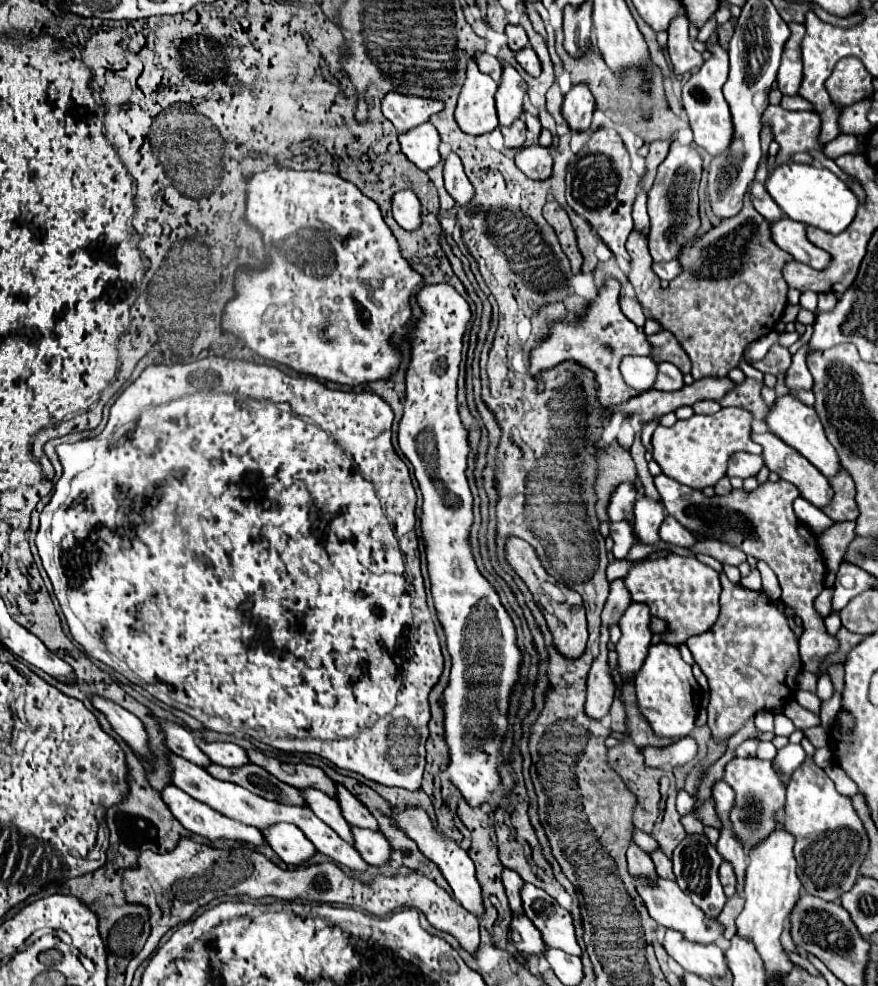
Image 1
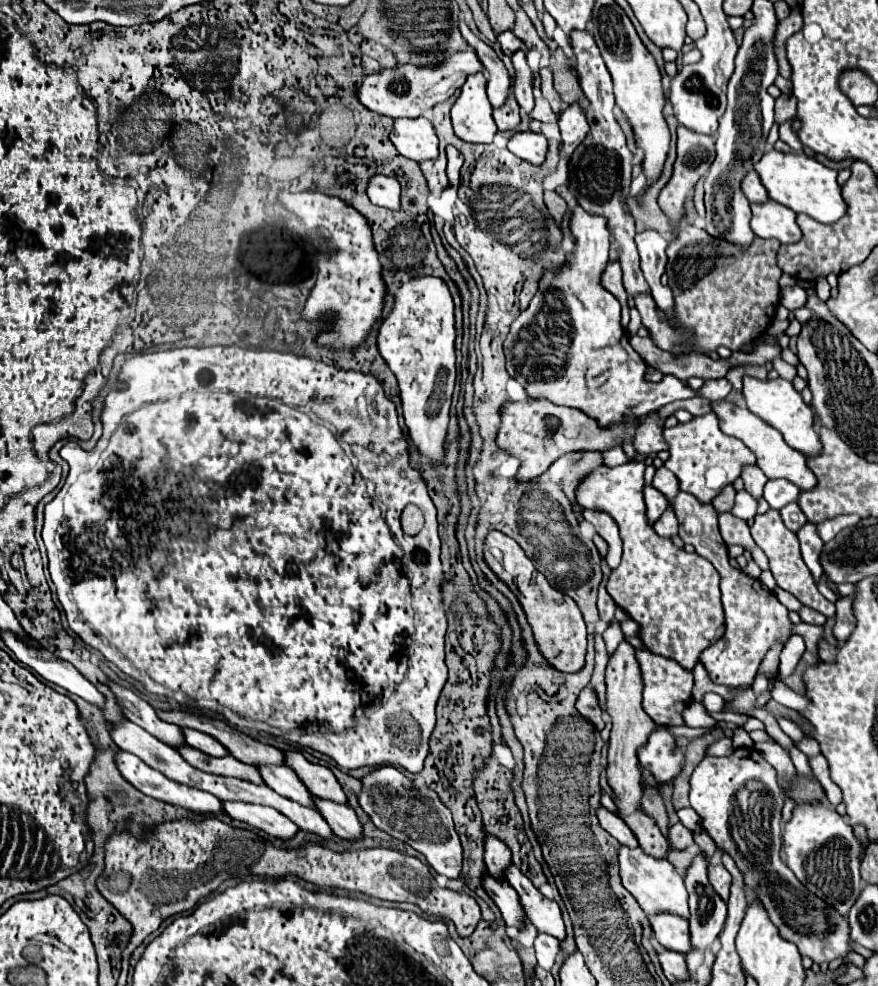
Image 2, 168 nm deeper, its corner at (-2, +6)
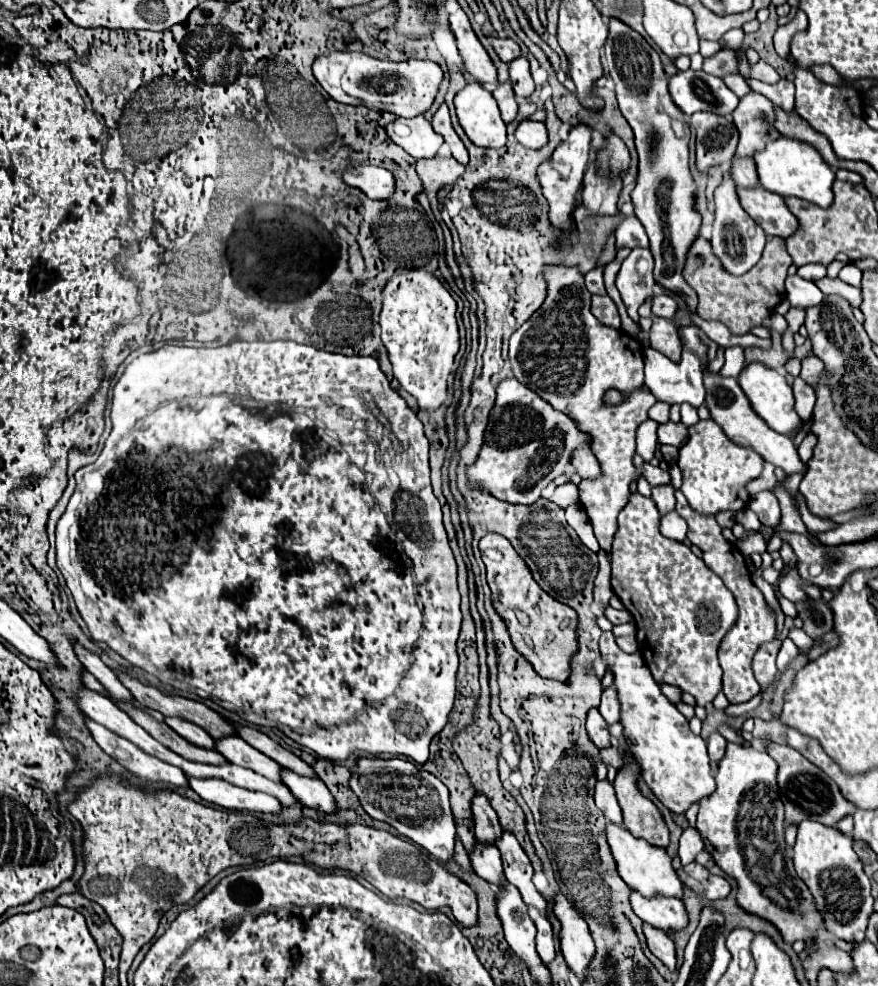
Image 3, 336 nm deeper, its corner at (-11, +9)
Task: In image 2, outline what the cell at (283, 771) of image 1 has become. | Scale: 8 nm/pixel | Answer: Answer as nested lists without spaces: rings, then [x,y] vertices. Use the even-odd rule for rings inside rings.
[[[156,710],[156,714],[164,722],[176,724],[180,728],[194,728],[198,732],[204,732],[204,734],[216,738],[230,752],[230,756],[234,756],[240,762],[246,762],[252,766],[284,764],[282,752],[278,748],[262,744],[262,742],[238,732],[224,720],[210,718],[200,712],[188,712],[188,710],[170,710],[170,712]]]

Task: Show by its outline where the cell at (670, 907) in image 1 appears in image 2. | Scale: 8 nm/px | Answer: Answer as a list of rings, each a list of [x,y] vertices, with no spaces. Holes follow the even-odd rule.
[[[620,846],[618,850],[618,864],[620,864],[620,878],[622,886],[636,898],[640,908],[646,914],[660,914],[670,912],[688,918],[688,894],[682,886],[682,876],[676,872],[676,868],[666,858],[652,858],[644,854],[640,848],[628,848]]]

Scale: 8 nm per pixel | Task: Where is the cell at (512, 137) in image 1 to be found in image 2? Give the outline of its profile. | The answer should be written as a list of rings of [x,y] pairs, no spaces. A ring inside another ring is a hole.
[[[508,94],[508,102],[502,108],[494,108],[494,120],[498,130],[512,130],[520,124],[520,114],[518,114],[518,102],[514,94]]]

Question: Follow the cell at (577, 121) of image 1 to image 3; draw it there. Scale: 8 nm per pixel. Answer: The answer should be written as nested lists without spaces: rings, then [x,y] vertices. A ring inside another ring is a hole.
[[[577,123],[571,131],[569,131],[569,139],[565,139],[553,153],[553,157],[549,161],[545,161],[539,171],[537,177],[541,181],[543,187],[543,195],[549,201],[549,219],[555,227],[561,229],[569,229],[573,223],[573,209],[577,205],[577,191],[587,167],[587,159],[589,159],[589,149],[591,149],[591,129],[585,123]]]

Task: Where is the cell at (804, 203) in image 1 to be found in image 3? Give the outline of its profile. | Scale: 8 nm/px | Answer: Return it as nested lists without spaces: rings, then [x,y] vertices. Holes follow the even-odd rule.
[[[779,137],[775,141],[769,141],[765,151],[753,155],[753,159],[757,163],[759,181],[767,191],[773,191],[783,197],[799,197],[825,209],[833,205],[833,183],[837,179],[835,171],[807,143]]]

